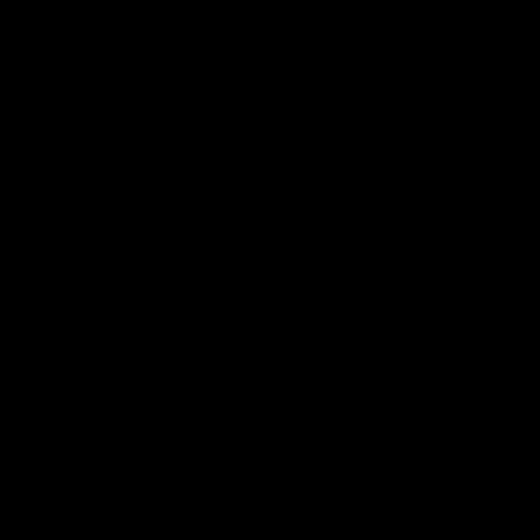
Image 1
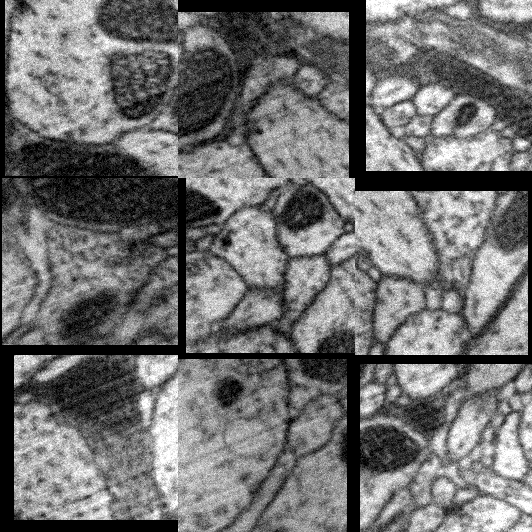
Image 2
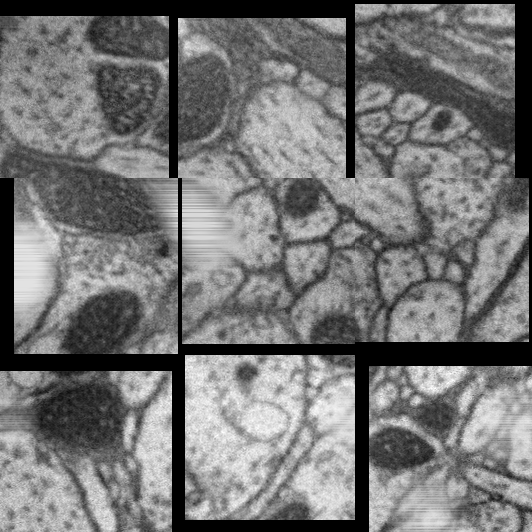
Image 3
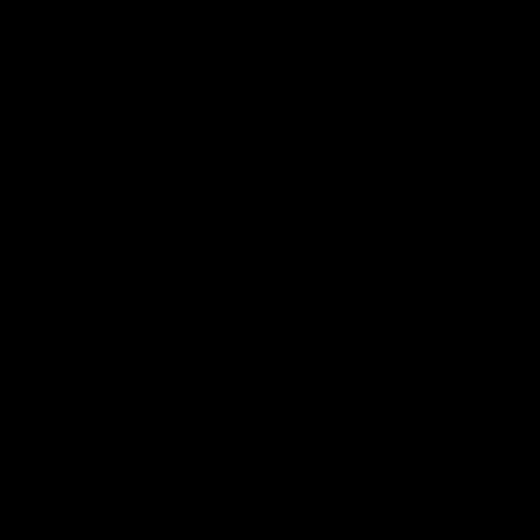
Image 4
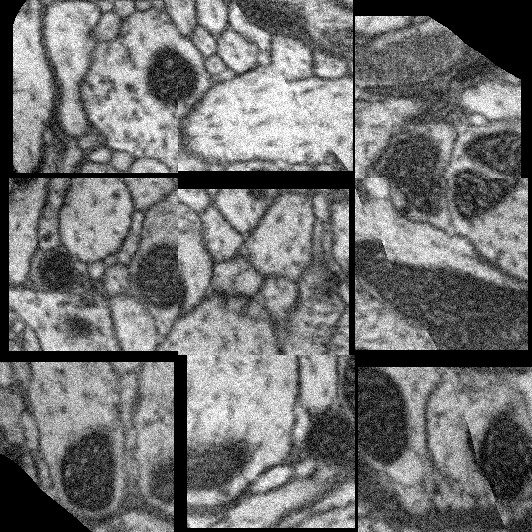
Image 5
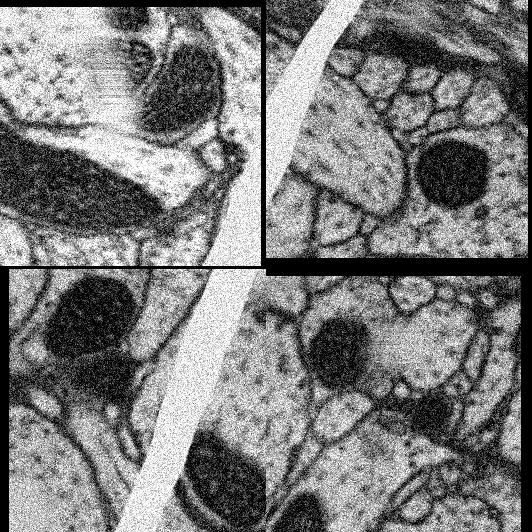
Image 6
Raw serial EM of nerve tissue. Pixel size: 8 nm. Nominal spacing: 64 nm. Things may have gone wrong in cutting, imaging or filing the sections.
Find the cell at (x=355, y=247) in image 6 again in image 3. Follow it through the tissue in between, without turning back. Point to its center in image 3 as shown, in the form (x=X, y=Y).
(x=304, y=263)

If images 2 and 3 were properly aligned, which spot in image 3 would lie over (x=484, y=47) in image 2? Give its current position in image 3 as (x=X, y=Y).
(x=456, y=57)

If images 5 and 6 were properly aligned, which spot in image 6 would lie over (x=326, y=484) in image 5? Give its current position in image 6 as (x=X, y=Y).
(x=84, y=423)

